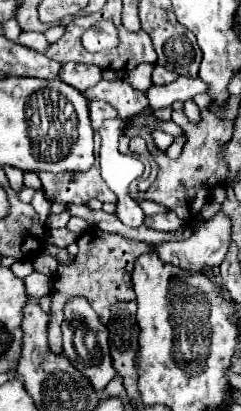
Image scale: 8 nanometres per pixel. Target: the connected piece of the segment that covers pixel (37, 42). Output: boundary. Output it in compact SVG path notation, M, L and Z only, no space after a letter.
M36 31L22 33L22 35L18 37L18 43L20 43L20 45L24 45L24 47L34 49L34 51L38 51L38 53L44 53L44 51L46 51L46 47L50 45L50 43L46 41L44 33L36 33Z

